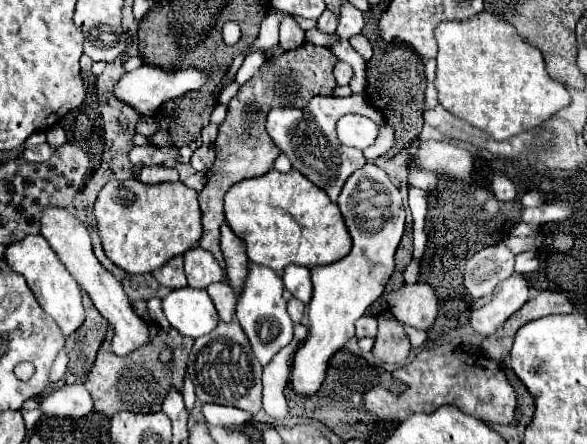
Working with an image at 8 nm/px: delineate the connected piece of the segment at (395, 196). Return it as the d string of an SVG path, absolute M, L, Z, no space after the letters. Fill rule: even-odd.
M367 162L345 182L337 206L353 238L351 252L339 262L311 268L313 298L309 302L309 336L297 350L289 384L299 394L315 394L325 378L329 358L355 336L355 320L383 294L387 280L395 270L395 250L405 230L405 208L401 192L393 180L375 164Z

